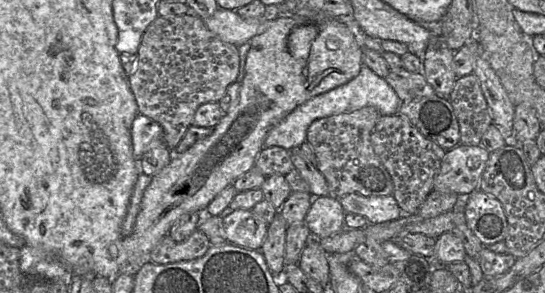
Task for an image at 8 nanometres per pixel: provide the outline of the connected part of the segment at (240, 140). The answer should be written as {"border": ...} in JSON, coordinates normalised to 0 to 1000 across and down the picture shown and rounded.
{"border":[[[508,58],[499,72],[494,72],[484,96],[464,123],[457,137],[459,164],[453,181],[450,212],[450,249],[448,270],[442,280],[442,300],[439,311],[437,348],[431,365],[420,382],[413,386],[402,420],[391,437],[389,457],[361,481],[347,509],[332,526],[319,526],[312,556],[299,573],[294,587],[279,601],[275,628],[264,652],[257,720],[250,741],[246,782],[240,799],[220,816],[218,850],[220,863],[215,877],[215,898],[220,908],[220,925],[224,935],[248,939],[259,911],[277,891],[277,860],[288,840],[288,833],[308,802],[317,765],[339,727],[354,720],[369,720],[380,710],[383,693],[417,635],[424,631],[433,618],[442,597],[450,594],[462,573],[466,573],[472,532],[484,505],[484,478],[492,451],[506,430],[517,406],[521,406],[532,382],[536,382],[545,362],[569,341],[571,334],[606,311],[620,294],[635,287],[648,266],[651,266],[664,225],[664,167],[657,150],[651,119],[640,99],[640,92],[628,72],[617,61],[589,65],[589,68],[560,68],[549,58]]]}

